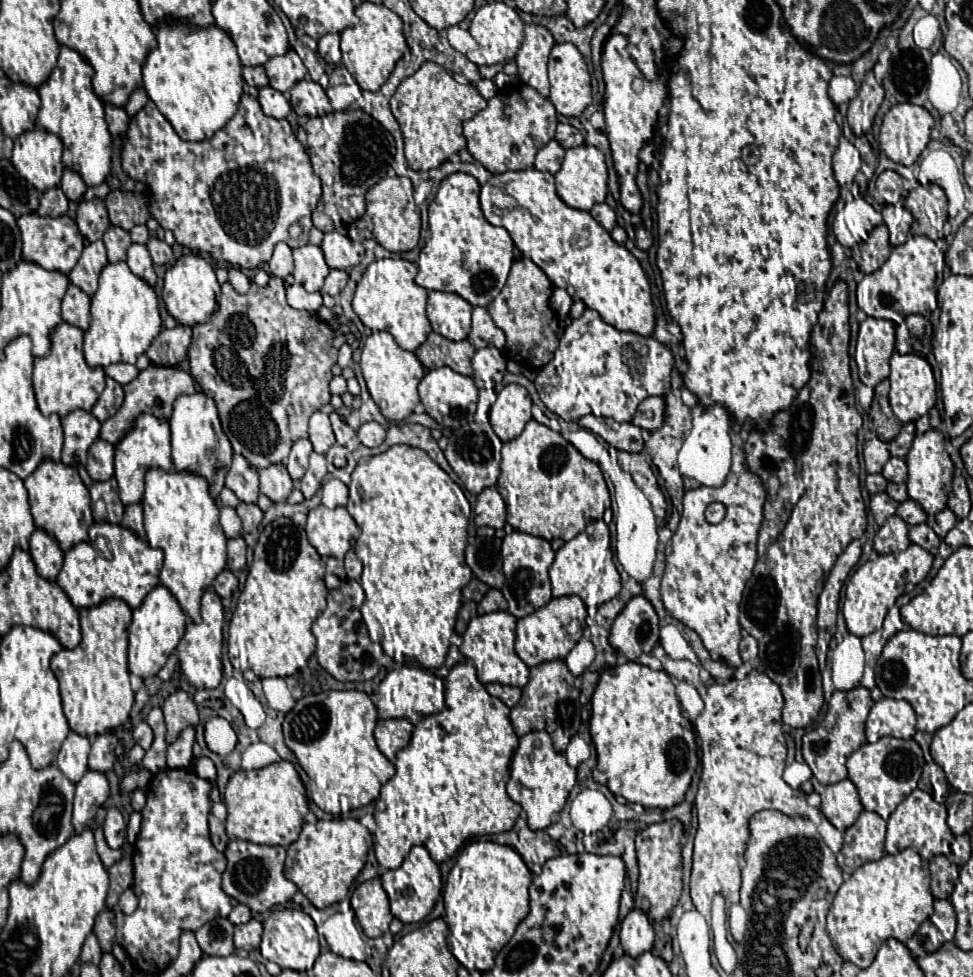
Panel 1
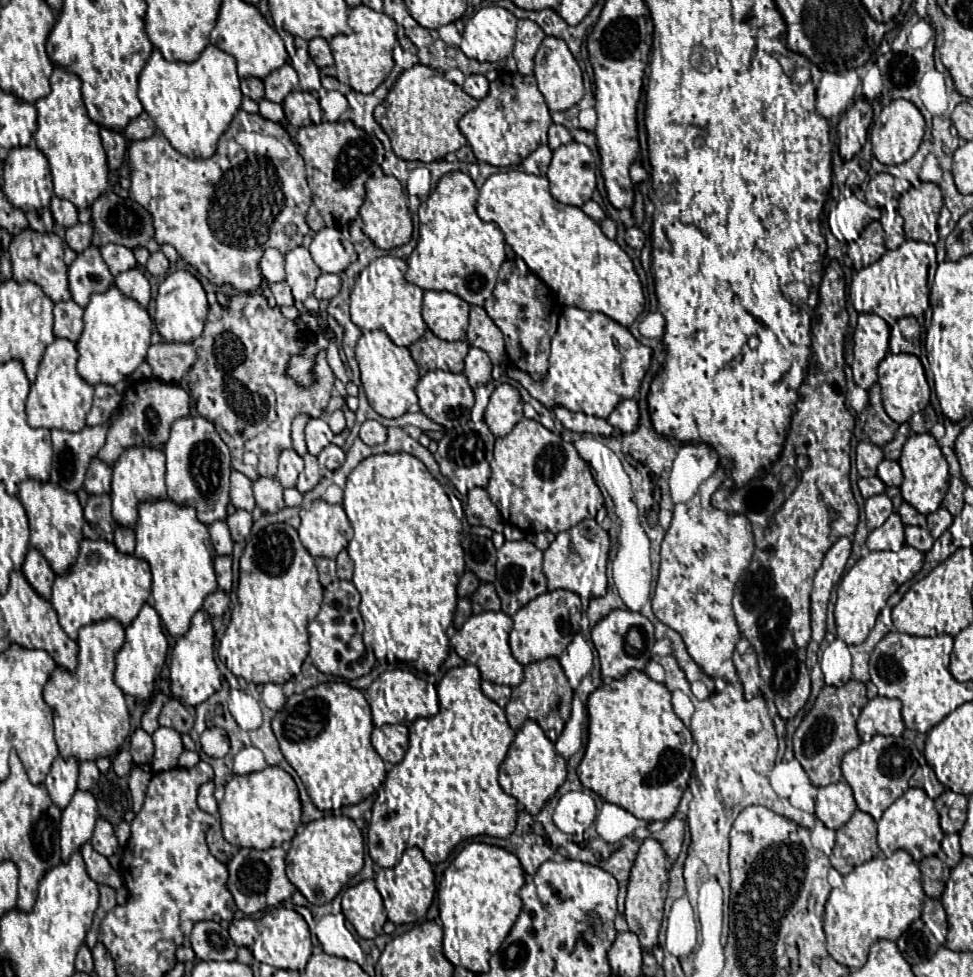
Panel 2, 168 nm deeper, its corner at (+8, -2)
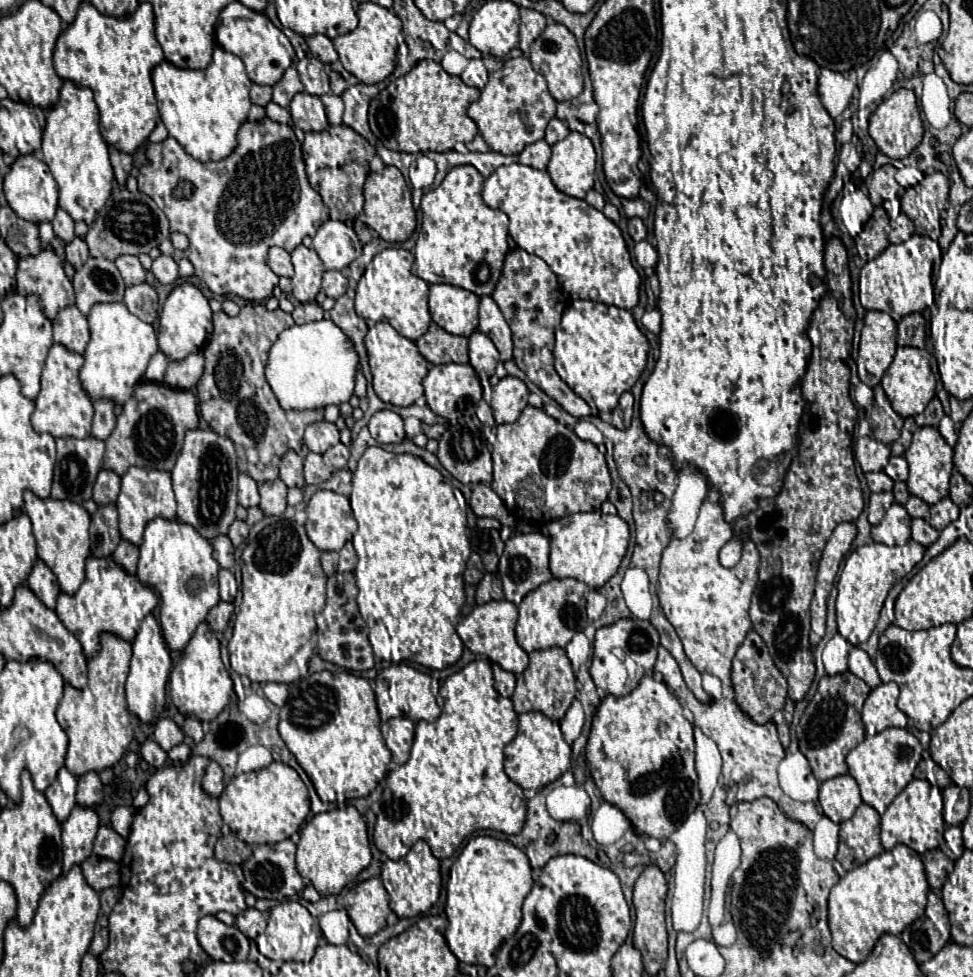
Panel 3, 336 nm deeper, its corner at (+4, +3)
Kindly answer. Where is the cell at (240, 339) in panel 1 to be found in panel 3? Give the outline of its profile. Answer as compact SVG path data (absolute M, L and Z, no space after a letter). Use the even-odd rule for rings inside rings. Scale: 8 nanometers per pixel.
M247 302L241 312L237 316L227 316L223 310L213 314L213 334L207 342L207 346L203 348L205 354L205 372L201 376L201 380L197 382L197 398L199 398L199 410L203 410L203 418L205 422L221 436L227 436L233 440L235 450L237 450L237 460L239 460L239 470L249 474L253 480L257 482L267 482L267 480L275 480L279 478L279 462L281 456L285 454L285 450L297 450L301 452L303 446L303 432L311 422L319 422L323 420L323 408L317 410L285 410L281 408L281 404L277 402L267 378L265 378L265 368L267 368L267 356L271 346L275 344L275 340L279 338L279 334L287 328L291 328L295 322L291 318L291 314L283 312L283 310L275 310L269 312L261 302ZM255 446L259 450L259 464L253 466L247 462L245 458L245 450Z

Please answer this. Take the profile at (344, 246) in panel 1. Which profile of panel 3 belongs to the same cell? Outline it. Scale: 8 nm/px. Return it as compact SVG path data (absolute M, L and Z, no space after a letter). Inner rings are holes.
M327 220L317 234L313 236L313 248L319 254L319 258L325 264L325 270L343 270L347 268L353 260L358 258L362 253L363 245L359 241L353 228L346 225L344 222L335 222L335 220Z

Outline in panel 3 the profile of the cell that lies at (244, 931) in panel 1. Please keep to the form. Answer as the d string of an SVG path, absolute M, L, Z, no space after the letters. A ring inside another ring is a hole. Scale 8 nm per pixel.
M247 908L245 912L241 912L237 916L237 922L235 926L247 936L247 938L257 938L261 934L261 930L265 930L267 926L267 920L265 920L265 914L255 910L255 908Z

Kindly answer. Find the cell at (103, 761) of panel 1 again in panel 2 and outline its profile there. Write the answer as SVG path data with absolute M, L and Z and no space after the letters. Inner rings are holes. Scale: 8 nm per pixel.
M93 761L79 763L79 783L77 783L77 787L81 791L89 791L97 779L99 779L99 769Z

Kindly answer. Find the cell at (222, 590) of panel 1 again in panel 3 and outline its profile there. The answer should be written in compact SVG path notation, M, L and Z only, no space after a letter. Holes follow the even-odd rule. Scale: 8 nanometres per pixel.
M219 602L217 606L213 606L209 610L209 616L207 616L207 624L213 628L213 630L225 630L229 618L233 614L233 604L231 602Z

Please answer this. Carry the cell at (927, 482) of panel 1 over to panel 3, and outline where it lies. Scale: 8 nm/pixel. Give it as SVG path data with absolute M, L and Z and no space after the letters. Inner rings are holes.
M923 426L913 432L913 442L905 452L905 460L909 464L907 488L909 494L925 500L927 504L937 504L941 498L949 496L949 478L953 472L953 448L943 440L937 428Z

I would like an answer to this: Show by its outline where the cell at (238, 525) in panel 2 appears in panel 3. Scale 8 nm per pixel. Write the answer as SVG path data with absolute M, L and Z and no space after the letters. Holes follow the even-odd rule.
M235 520L229 528L229 538L231 538L233 546L239 546L241 542L245 542L247 536L249 536L249 524L245 520Z

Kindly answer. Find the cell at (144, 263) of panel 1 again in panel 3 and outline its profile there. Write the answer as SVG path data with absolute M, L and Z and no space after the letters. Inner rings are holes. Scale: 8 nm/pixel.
M147 282L127 286L123 302L131 314L135 314L137 318L141 318L145 322L153 322L157 318L157 308L159 308L157 292Z

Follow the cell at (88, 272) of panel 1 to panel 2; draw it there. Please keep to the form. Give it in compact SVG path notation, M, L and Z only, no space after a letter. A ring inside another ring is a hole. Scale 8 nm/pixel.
M97 247L85 249L69 267L69 291L77 305L85 307L93 293L105 293L115 285L115 277L105 265Z

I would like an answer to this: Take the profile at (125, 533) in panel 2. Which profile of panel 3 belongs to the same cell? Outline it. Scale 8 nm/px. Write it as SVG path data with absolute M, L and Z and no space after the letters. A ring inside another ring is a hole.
M125 538L119 542L119 546L117 546L115 552L113 552L113 560L115 560L119 566L125 566L125 570L129 570L131 574L135 572L137 558L139 558L139 546L131 544L131 542L125 540Z

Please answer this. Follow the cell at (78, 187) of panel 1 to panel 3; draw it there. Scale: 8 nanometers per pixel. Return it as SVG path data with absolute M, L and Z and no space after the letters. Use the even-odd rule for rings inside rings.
M57 208L57 214L55 214L55 218L53 218L51 224L53 224L53 228L55 228L55 234L57 234L61 240L65 240L65 242L73 240L73 236L75 236L75 230L73 230L75 222L73 222L73 218L71 218L63 208Z

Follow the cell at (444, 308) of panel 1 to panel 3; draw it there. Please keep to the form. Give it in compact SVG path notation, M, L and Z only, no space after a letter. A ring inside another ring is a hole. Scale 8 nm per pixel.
M433 284L429 288L431 318L449 334L469 336L479 324L477 308L479 298L469 290L451 284Z

